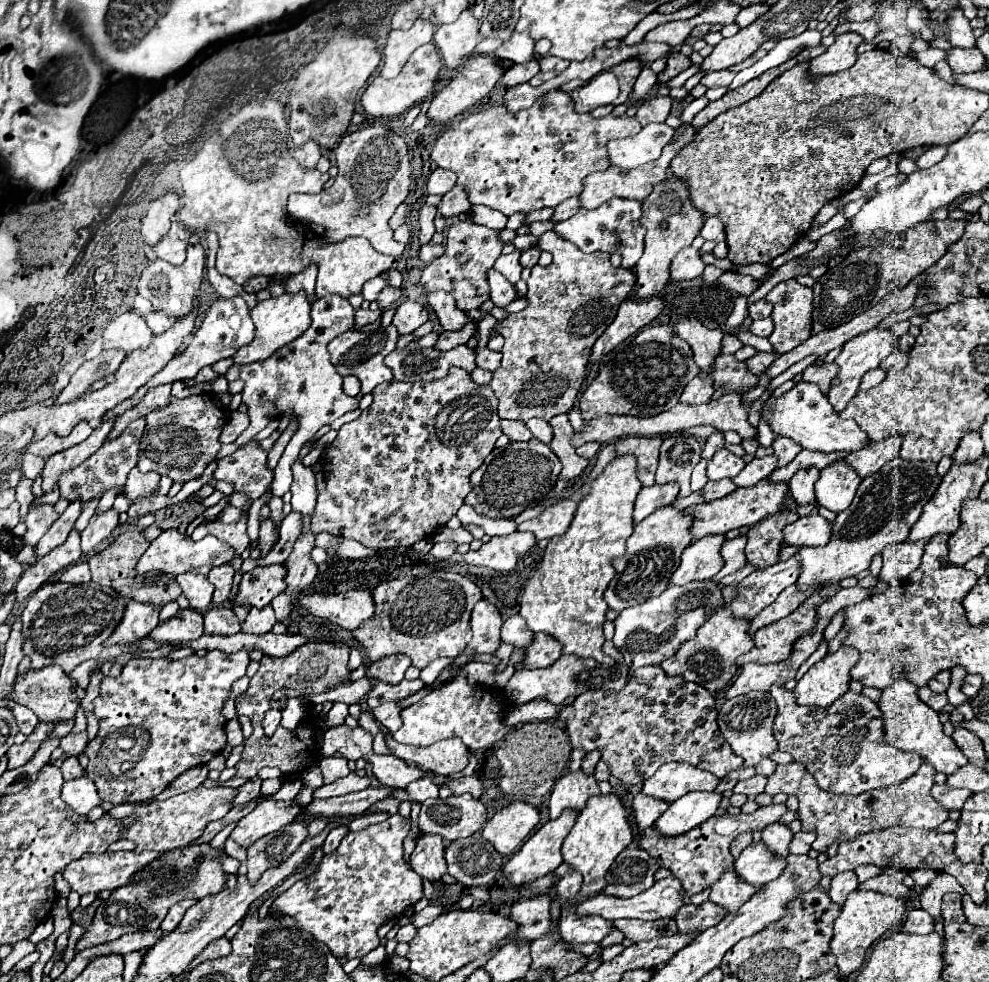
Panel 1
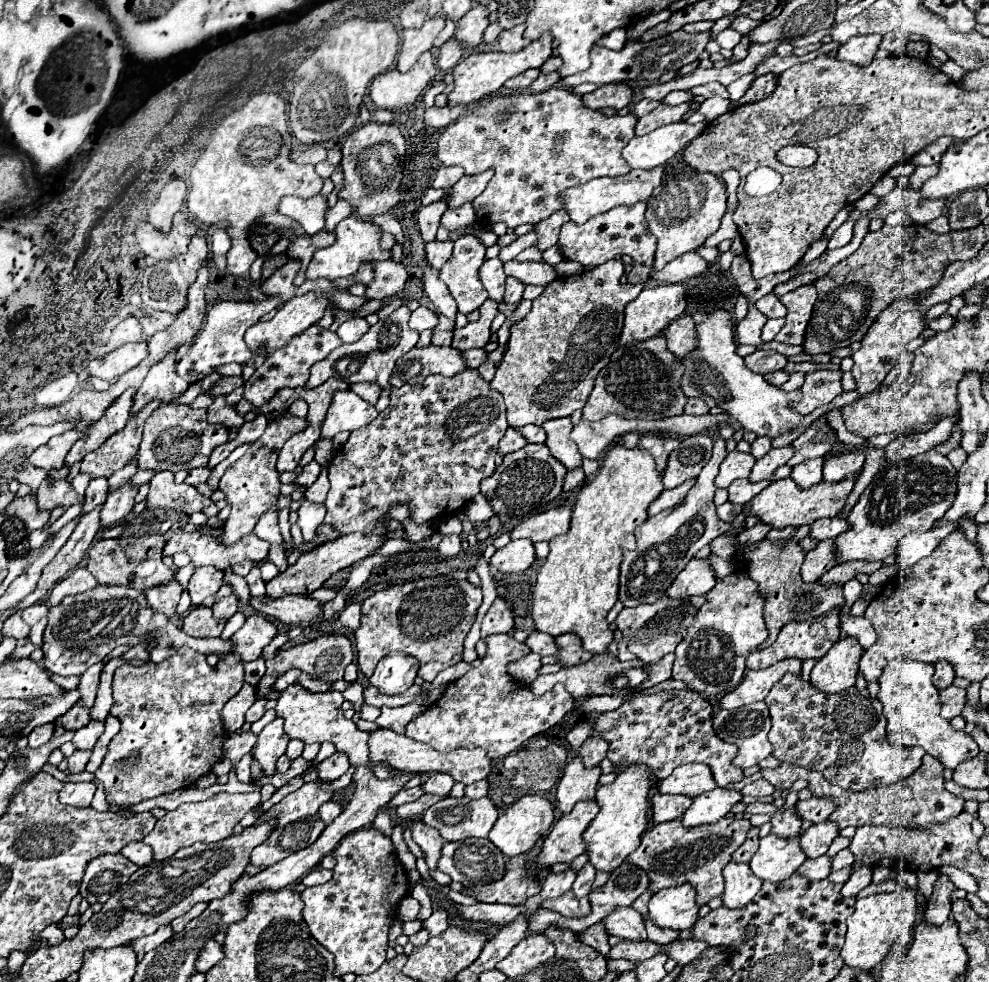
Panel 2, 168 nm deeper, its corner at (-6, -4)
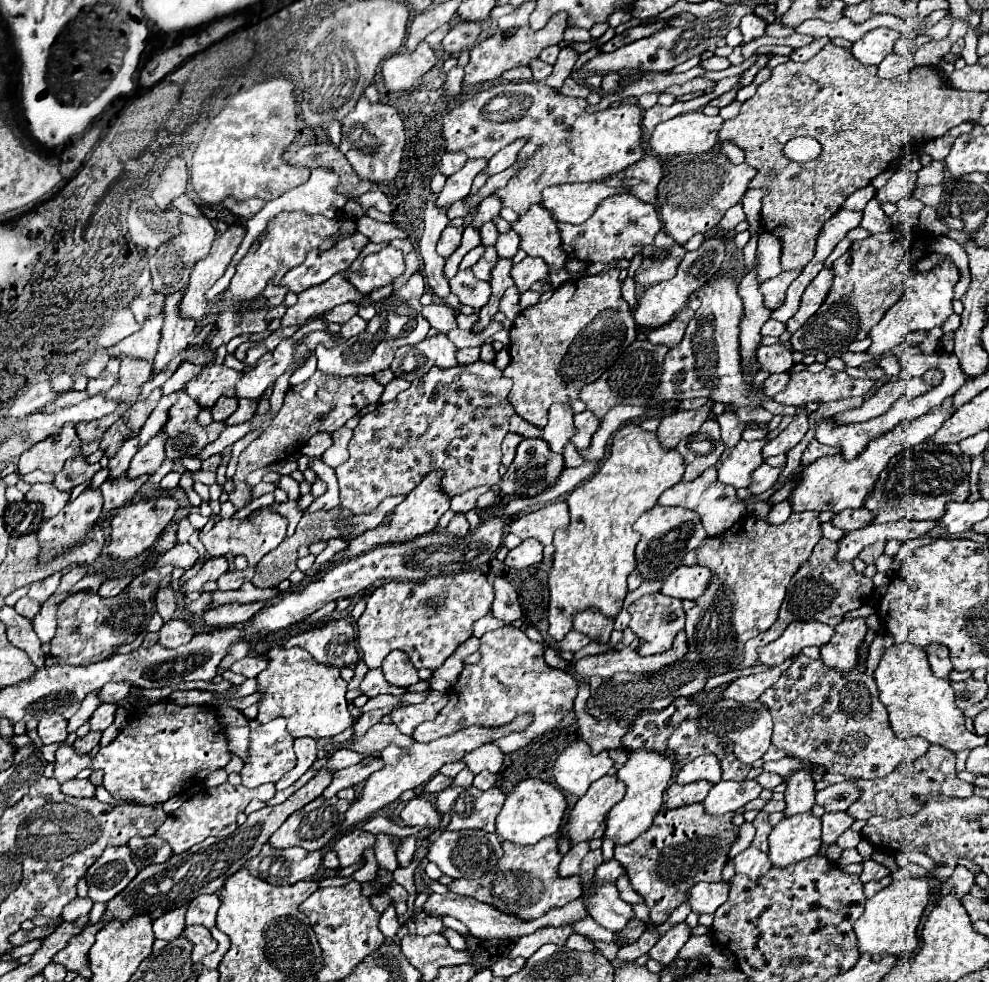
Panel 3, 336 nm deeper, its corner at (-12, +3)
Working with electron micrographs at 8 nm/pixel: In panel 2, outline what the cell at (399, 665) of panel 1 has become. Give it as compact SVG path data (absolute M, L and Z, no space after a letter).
M390 652L378 662L374 674L370 676L370 684L382 694L402 694L414 684L418 666L420 664L416 664L416 658L402 652Z

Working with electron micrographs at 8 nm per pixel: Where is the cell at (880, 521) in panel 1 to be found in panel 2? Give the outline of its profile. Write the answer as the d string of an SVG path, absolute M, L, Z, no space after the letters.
M934 450L924 452L912 462L886 464L864 490L852 512L848 514L850 530L834 540L834 562L844 564L850 560L882 562L886 556L896 554L898 542L912 532L926 532L944 516L956 494L956 470L950 460Z

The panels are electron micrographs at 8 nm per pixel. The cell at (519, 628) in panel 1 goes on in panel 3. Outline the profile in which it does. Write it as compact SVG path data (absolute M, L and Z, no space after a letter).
M570 631L562 641L558 641L556 645L558 645L558 649L564 649L564 651L572 651L572 653L576 653L578 649L582 649L582 647L586 647L586 643L590 643L590 637L588 637L588 641L586 641L586 635L584 633L578 633L578 631Z

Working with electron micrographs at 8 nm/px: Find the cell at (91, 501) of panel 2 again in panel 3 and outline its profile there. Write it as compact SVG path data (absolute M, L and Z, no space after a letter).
M132 437L132 439L128 439L120 449L118 449L118 453L110 459L110 463L108 463L108 467L110 467L110 477L120 477L122 473L126 473L126 469L130 467L130 461L132 461L132 457L138 453L138 439L136 437Z

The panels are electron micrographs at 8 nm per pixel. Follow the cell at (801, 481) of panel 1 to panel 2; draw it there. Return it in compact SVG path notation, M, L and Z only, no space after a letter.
M822 458L806 460L792 468L792 480L800 484L800 488L812 488L812 484L818 484L822 480Z

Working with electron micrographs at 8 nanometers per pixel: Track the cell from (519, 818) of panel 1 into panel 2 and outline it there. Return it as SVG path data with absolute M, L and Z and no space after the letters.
M524 796L524 798L516 800L504 814L498 816L496 824L492 826L492 830L488 834L488 840L498 850L502 850L504 856L518 856L518 854L528 852L536 844L536 840L548 832L552 822L554 822L554 808L546 798Z

